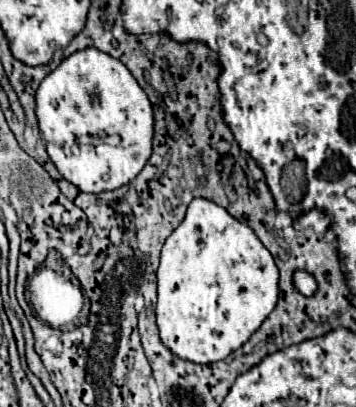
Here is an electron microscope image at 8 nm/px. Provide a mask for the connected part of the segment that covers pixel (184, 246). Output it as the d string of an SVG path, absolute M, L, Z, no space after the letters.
M195 198L191 204L189 204L189 210L187 210L187 216L185 220L179 224L177 230L173 230L173 234L167 238L163 250L161 250L161 264L159 264L159 270L157 270L157 280L159 280L159 300L157 300L157 326L159 326L159 336L161 336L161 342L173 352L177 354L179 358L183 360L189 360L189 362L195 362L195 364L211 364L211 362L219 362L219 360L225 360L233 350L241 348L249 338L251 334L261 326L261 322L271 314L271 310L275 308L277 304L277 296L279 296L279 288L277 288L277 266L275 266L275 260L271 256L271 252L261 244L261 240L255 236L255 232L239 222L237 218L233 218L225 208L217 206L217 204L211 204L209 200L205 198Z

